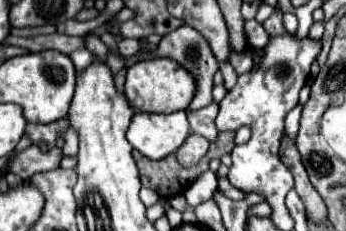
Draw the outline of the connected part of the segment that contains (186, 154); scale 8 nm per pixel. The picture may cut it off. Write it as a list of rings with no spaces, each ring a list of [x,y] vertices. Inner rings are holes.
[[[189,134],[187,140],[185,140],[185,144],[175,152],[175,156],[177,156],[177,160],[179,160],[181,166],[191,166],[191,164],[199,162],[205,156],[207,148],[209,148],[207,138],[197,136],[197,134]]]

